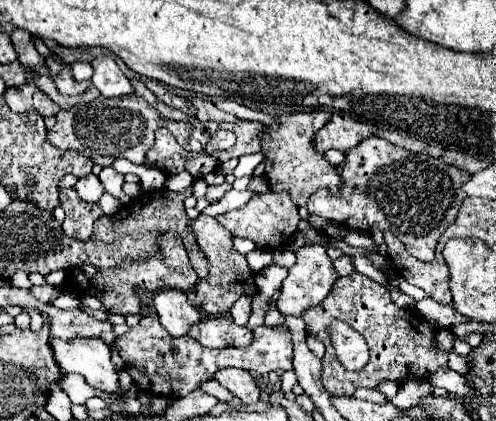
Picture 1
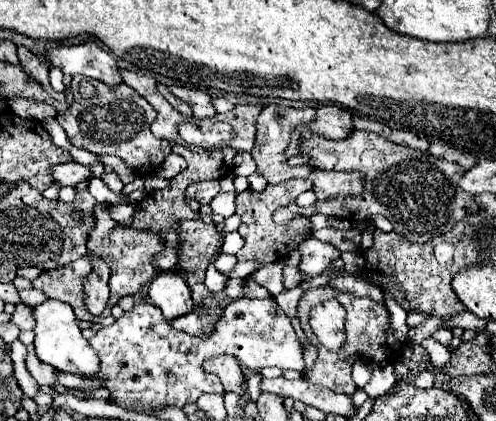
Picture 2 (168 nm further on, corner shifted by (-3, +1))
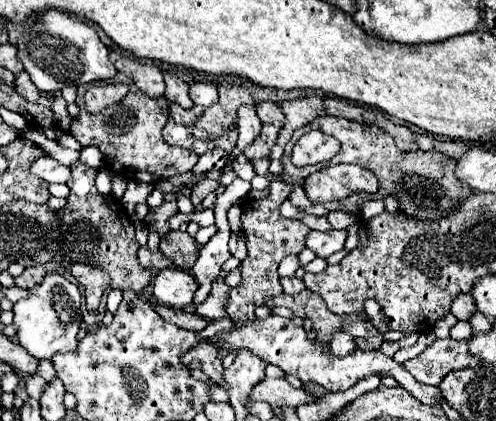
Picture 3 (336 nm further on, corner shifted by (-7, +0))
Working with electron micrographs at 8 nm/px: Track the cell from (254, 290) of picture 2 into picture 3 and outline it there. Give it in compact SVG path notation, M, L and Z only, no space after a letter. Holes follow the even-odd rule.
M270 181L268 185L270 195L264 199L248 199L242 203L242 231L246 235L248 257L242 261L242 281L236 289L230 291L226 299L226 313L232 321L252 321L254 309L262 305L266 299L276 297L282 293L280 279L278 279L278 263L290 255L300 253L306 247L306 235L310 227L292 219L284 219L280 215L280 203L288 199L292 193L292 185L284 181Z

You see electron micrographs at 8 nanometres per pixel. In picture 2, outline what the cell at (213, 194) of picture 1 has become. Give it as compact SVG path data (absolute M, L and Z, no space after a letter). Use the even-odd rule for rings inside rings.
M206 180L206 182L196 182L192 188L188 188L186 196L190 200L196 200L198 204L210 204L210 200L220 194L220 184L218 180Z

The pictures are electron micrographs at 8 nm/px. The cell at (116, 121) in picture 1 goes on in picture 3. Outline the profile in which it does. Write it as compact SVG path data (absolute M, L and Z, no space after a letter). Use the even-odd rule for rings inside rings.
M118 73L118 81L120 83L128 83L130 91L128 95L118 103L112 105L96 115L88 113L84 109L84 87L78 87L78 97L76 97L76 105L80 107L78 117L72 119L70 123L70 133L76 141L80 141L82 145L92 145L98 147L106 159L106 163L110 165L110 169L114 173L118 173L122 179L126 181L146 181L146 183L156 183L162 179L168 179L172 175L178 173L186 173L190 171L198 157L192 151L184 151L180 147L172 147L168 143L164 143L162 139L162 127L166 125L170 113L168 113L168 101L166 99L150 99L144 93L138 91L138 87L122 73Z

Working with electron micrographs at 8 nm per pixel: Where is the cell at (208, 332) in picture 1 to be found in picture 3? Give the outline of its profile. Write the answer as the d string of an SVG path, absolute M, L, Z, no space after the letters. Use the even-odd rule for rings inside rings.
M154 305L156 311L160 311L162 319L176 325L176 327L182 327L182 329L188 329L188 331L204 331L206 329L206 321L196 315L194 311L186 311L186 309L172 309L172 307L164 307L164 305Z

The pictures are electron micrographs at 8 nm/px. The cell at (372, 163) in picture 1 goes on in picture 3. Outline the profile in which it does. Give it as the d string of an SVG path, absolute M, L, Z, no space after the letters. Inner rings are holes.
M320 117L312 123L308 123L306 127L297 129L290 141L284 148L284 155L282 155L282 163L284 163L284 181L290 181L290 179L304 179L306 175L321 170L321 168L328 165L338 165L340 163L356 163L356 165L362 165L370 171L374 171L374 175L378 177L380 181L380 189L374 193L374 195L368 195L368 193L354 193L350 195L348 199L342 199L342 201L334 201L334 203L310 203L304 189L296 187L292 193L290 193L290 201L304 213L310 213L310 215L328 215L330 211L344 211L344 213L352 213L352 215L360 215L362 213L362 207L366 201L372 201L372 199L386 199L388 195L396 195L396 199L400 199L400 211L412 219L416 219L418 223L428 223L428 221L440 221L440 217L446 217L450 211L454 211L456 205L464 203L464 199L468 199L472 195L470 187L460 183L454 175L454 167L456 167L456 161L438 153L438 151L412 151L412 153L404 153L396 147L394 139L380 131L376 125L366 125L366 123L358 123L358 121L348 121L348 119L340 119L340 117ZM310 129L320 129L322 133L326 135L332 135L340 141L340 151L338 155L329 161L328 163L321 163L319 165L296 167L292 165L291 153L295 143L302 137L302 135L308 133Z

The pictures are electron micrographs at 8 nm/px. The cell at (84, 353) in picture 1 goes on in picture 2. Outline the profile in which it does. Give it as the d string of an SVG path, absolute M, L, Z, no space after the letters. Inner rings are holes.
M48 298L44 304L40 306L34 306L32 308L32 314L34 314L34 350L36 350L36 356L58 368L58 370L64 370L64 372L70 372L70 374L96 374L96 370L100 368L100 362L94 354L94 350L88 346L88 340L82 338L82 332L78 328L78 320L72 312L72 306L62 302L62 300L54 300L54 298Z

